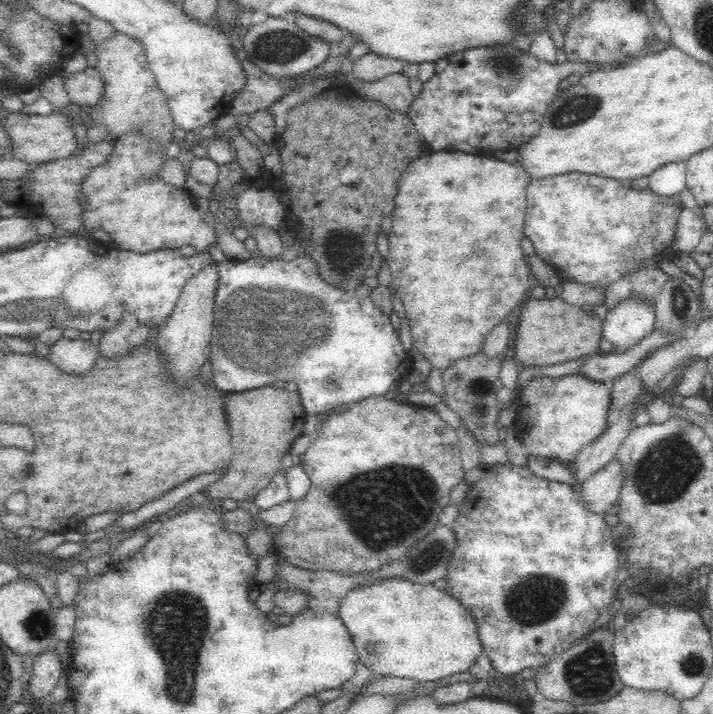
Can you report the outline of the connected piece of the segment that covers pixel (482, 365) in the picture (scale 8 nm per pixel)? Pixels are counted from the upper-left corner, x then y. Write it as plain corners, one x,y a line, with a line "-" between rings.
482,350
479,353
460,358
442,370
444,397
446,403
461,418
463,426
477,440
478,444
494,444
502,440
502,428
498,424
501,403
496,399
496,393
503,388
500,380
500,366
503,355
486,357

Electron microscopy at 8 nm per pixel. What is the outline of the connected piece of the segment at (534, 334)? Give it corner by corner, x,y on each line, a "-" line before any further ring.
528,297
523,303
514,340
516,362
524,367
548,366
601,352
599,346
604,321
592,308
572,306
560,297

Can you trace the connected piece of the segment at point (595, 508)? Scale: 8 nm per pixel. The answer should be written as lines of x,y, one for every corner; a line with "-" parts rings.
615,459
589,477
578,492
592,512
604,515
610,512
612,504
619,501
622,484
622,465

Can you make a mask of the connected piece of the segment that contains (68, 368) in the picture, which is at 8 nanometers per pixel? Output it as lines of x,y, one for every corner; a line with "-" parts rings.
60,337
50,345
47,359
61,371
72,375
83,375
95,364
99,352
89,340

